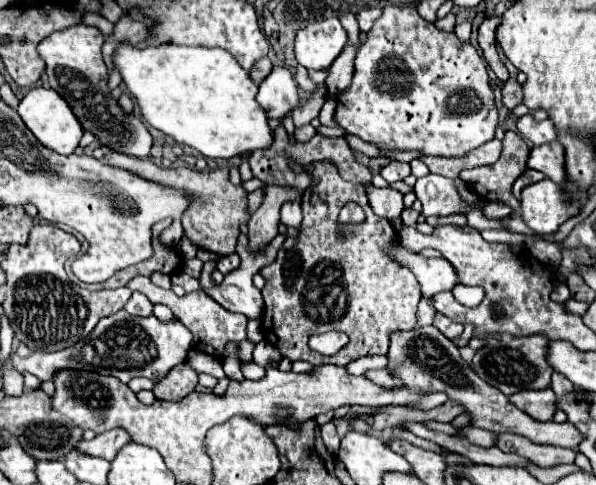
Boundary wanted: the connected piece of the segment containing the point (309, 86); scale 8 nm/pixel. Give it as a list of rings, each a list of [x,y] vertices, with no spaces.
[[[297,66],[297,68],[295,68],[295,80],[297,80],[299,88],[301,88],[301,90],[307,90],[307,92],[313,92],[315,86],[317,86],[313,80],[309,80],[307,70],[305,70],[303,66]]]

